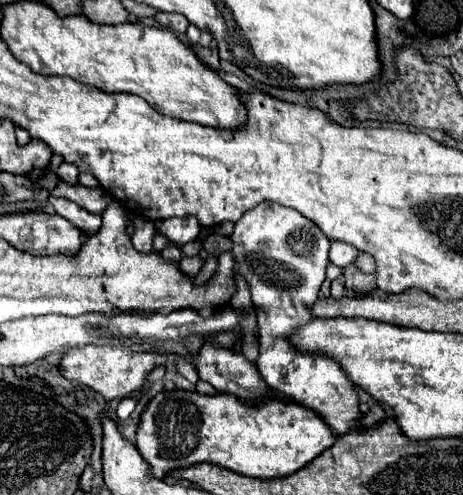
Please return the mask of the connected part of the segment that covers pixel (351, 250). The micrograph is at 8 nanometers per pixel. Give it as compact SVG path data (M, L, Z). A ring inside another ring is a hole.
M331 242L331 250L329 250L329 260L341 268L345 268L347 264L351 264L357 258L357 248L345 242Z

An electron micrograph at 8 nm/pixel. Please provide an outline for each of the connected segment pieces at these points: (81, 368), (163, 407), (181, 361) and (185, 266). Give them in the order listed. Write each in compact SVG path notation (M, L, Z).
M85 346L85 348L71 348L65 352L59 368L65 378L77 380L79 384L85 384L99 392L105 400L113 398L127 398L131 392L139 390L141 384L147 382L147 376L157 368L165 366L167 354L159 352L135 352L127 346Z
M193 390L159 392L143 410L137 428L137 450L141 452L141 456L145 456L145 462L151 466L153 476L158 479L169 476L175 470L201 462L217 464L243 476L281 478L305 468L333 442L335 438L323 418L315 410L309 410L297 402L267 398L259 404L247 404L241 398L235 398L233 394L203 396Z
M181 356L177 358L177 372L179 372L181 376L185 376L185 378L187 378L189 382L193 382L193 384L197 384L197 380L199 380L193 364L191 364L187 358L181 358Z
M183 256L179 262L179 268L187 276L196 277L199 274L203 264L204 261L199 256Z

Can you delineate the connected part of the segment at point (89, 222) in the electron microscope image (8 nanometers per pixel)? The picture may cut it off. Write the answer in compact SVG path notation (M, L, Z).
M49 198L49 204L55 208L55 212L63 218L67 218L71 224L75 224L79 230L93 234L101 228L101 216L97 214L89 214L87 210L83 210L79 204L67 200L67 198Z

